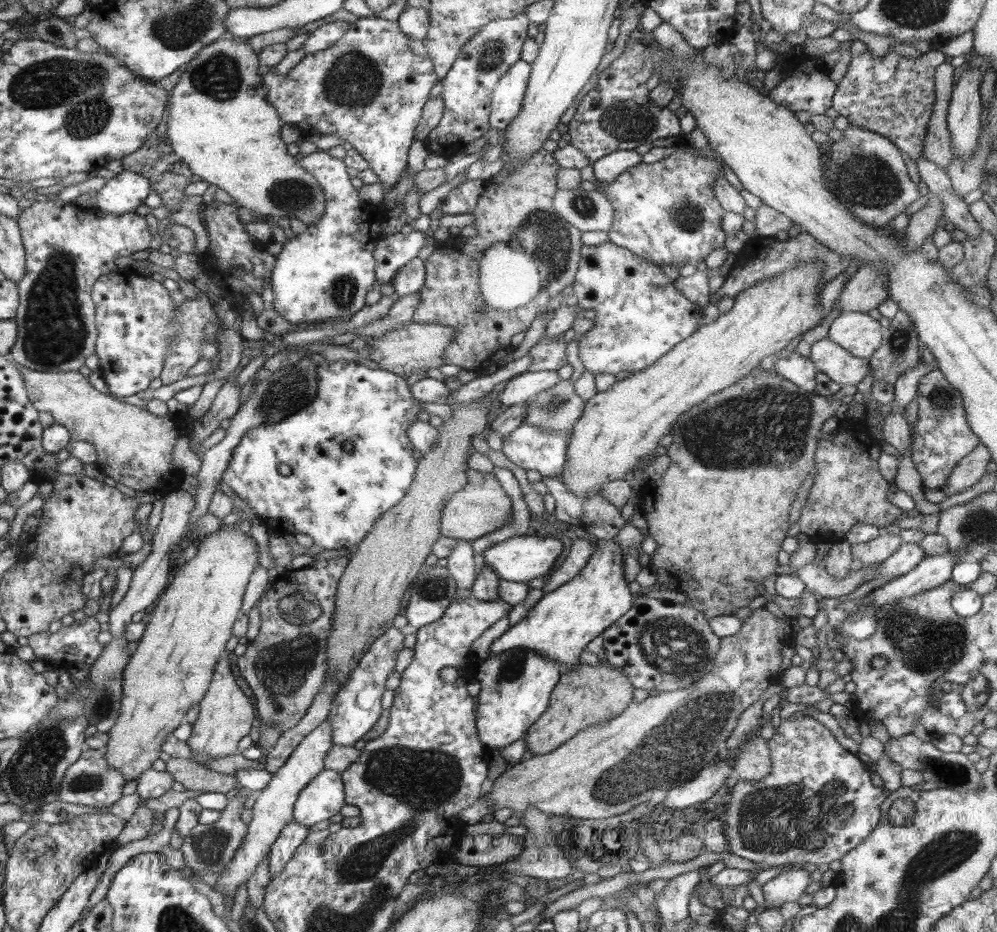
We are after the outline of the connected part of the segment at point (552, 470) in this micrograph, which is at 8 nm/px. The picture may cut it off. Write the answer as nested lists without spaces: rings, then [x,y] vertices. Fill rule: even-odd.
[[[524,422],[503,438],[501,451],[526,470],[538,470],[542,476],[561,478],[568,461],[569,436],[570,430],[540,430]]]

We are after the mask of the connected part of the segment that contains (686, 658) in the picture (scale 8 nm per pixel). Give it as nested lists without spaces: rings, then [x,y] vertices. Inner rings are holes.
[[[637,594],[630,611],[602,632],[601,657],[614,669],[620,669],[634,688],[646,690],[649,696],[661,692],[674,692],[692,686],[714,669],[714,659],[720,649],[720,638],[713,634],[709,620],[696,608],[656,600],[649,595]]]

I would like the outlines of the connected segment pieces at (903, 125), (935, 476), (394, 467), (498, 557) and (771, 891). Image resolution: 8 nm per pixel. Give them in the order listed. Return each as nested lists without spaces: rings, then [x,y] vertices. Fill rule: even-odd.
[[[935,46],[931,51],[920,57],[903,57],[890,50],[884,57],[876,57],[870,51],[852,57],[848,65],[848,71],[842,81],[837,84],[836,92],[832,100],[832,107],[840,116],[846,118],[852,127],[866,129],[890,140],[905,156],[912,159],[922,157],[922,145],[928,133],[928,123],[934,104],[935,93],[935,68],[944,63],[946,55]]]
[[[931,370],[918,384],[918,419],[911,432],[912,460],[921,474],[923,486],[941,489],[956,465],[981,442],[966,422],[962,395],[938,370]]]
[[[343,359],[336,360],[336,362],[324,361],[322,367],[318,370],[318,377],[320,377],[322,382],[319,383],[318,392],[314,395],[313,401],[307,407],[304,407],[300,412],[292,416],[287,416],[280,422],[260,425],[246,431],[246,434],[242,436],[241,441],[232,451],[231,461],[222,475],[221,483],[230,486],[237,496],[245,500],[256,516],[270,524],[276,535],[308,534],[308,536],[313,538],[314,543],[326,550],[350,548],[360,541],[364,541],[366,536],[373,530],[373,526],[380,516],[393,508],[393,506],[396,506],[405,497],[405,494],[409,492],[415,480],[416,458],[412,454],[414,446],[407,435],[407,430],[410,429],[411,424],[419,420],[418,412],[423,410],[423,406],[418,399],[414,398],[413,393],[407,386],[406,378],[380,368],[372,369],[364,364],[348,362]],[[346,440],[350,440],[353,444],[353,450],[350,452],[346,452],[343,449],[343,444]],[[279,464],[288,464],[292,468],[292,473],[289,476],[278,473]]]
[[[522,535],[494,544],[488,550],[482,552],[482,556],[500,578],[506,581],[528,584],[532,578],[546,576],[546,574],[550,575],[562,552],[564,552],[564,544],[556,536]]]
[[[807,867],[803,870],[794,870],[792,873],[787,873],[787,875],[783,875],[777,880],[766,882],[762,885],[765,900],[769,904],[780,900],[782,905],[785,902],[798,902],[798,898],[812,884],[810,874],[811,868]]]

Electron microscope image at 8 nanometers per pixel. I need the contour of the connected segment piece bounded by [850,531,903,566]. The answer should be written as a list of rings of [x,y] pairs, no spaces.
[[[884,532],[870,542],[864,542],[850,546],[850,553],[856,560],[860,560],[863,566],[879,564],[892,556],[898,547],[903,543],[900,535]]]

